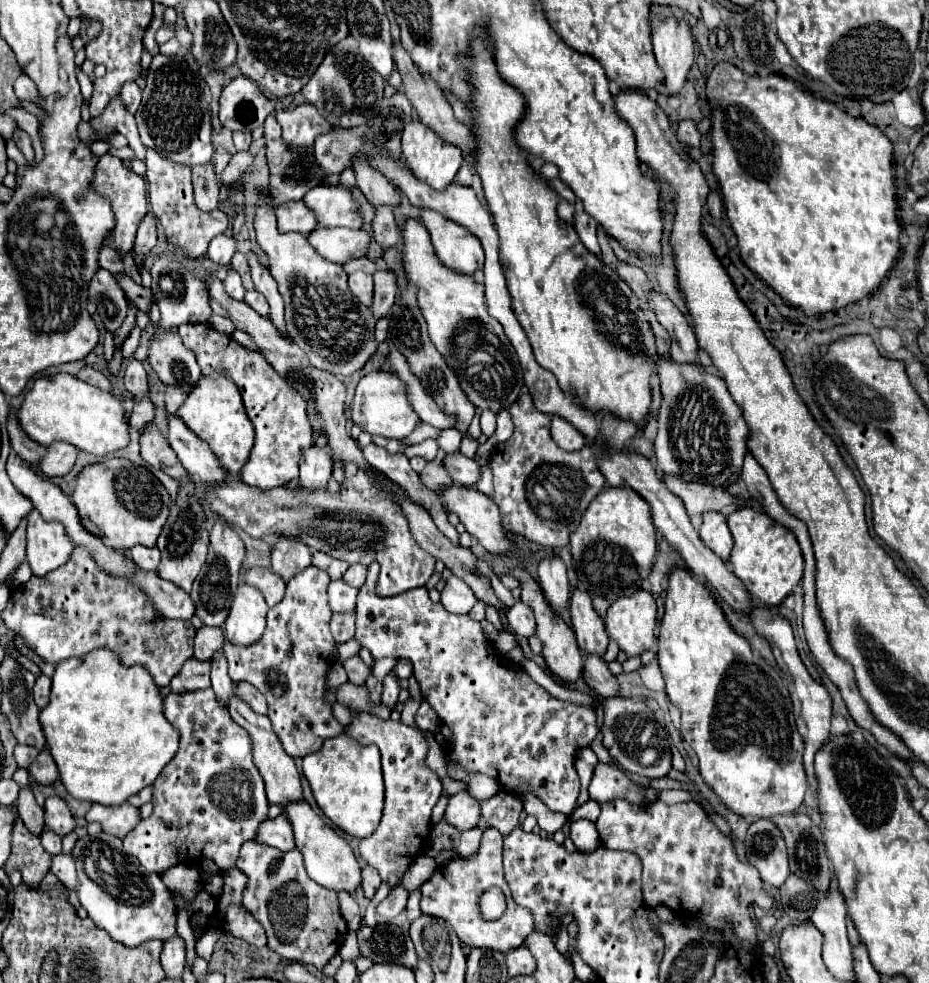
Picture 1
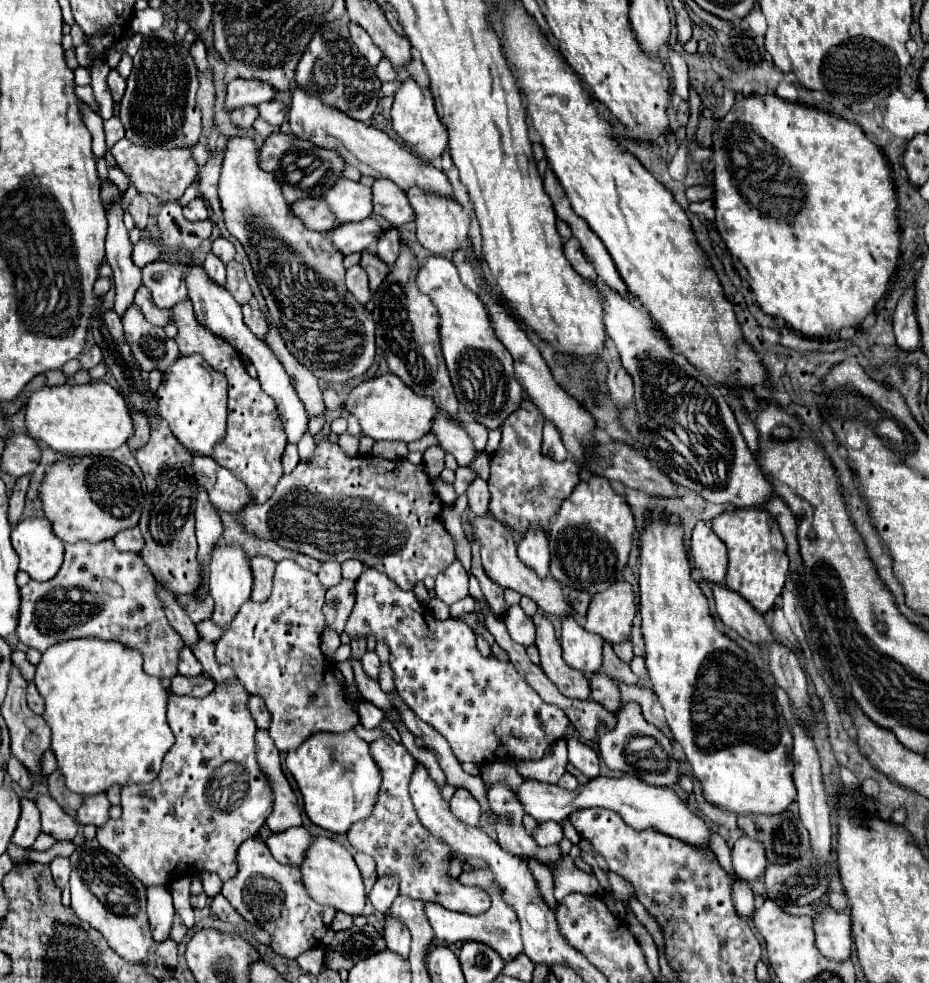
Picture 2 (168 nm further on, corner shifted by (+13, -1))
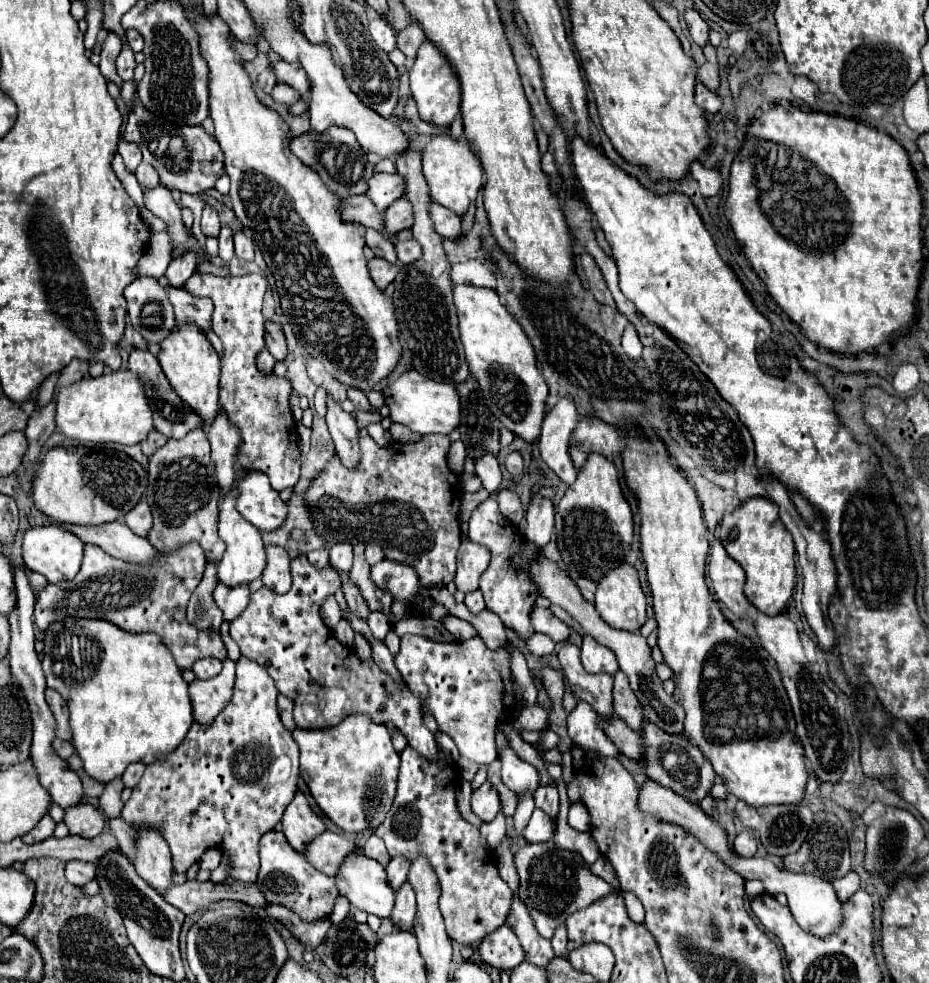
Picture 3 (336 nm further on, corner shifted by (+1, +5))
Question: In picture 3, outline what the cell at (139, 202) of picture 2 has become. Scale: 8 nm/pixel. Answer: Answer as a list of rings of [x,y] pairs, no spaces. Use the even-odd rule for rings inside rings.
[[[140,163],[138,171],[136,171],[136,179],[142,185],[142,189],[156,189],[160,185],[156,169],[152,165],[146,165],[146,163]]]

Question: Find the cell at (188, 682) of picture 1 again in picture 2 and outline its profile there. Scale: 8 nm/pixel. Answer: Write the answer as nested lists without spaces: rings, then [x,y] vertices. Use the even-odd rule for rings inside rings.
[[[176,675],[172,679],[170,691],[176,695],[188,695],[188,697],[206,697],[208,693],[212,693],[214,689],[214,681],[206,679],[204,675],[200,677],[184,677],[184,675]]]

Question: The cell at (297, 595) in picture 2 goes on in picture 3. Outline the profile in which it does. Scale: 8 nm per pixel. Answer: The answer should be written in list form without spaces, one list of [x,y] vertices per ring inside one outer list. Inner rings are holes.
[[[298,555],[296,559],[292,559],[292,589],[286,595],[276,595],[268,589],[260,589],[250,597],[248,607],[244,609],[244,613],[240,617],[236,617],[230,623],[230,637],[238,643],[240,651],[244,657],[260,663],[268,675],[274,679],[276,689],[286,695],[288,699],[294,701],[294,721],[298,729],[324,729],[330,725],[338,725],[344,717],[344,713],[348,711],[356,711],[356,713],[368,713],[372,715],[372,719],[376,721],[392,721],[400,731],[406,733],[408,737],[408,745],[414,747],[424,759],[434,759],[438,755],[438,745],[434,741],[434,735],[422,727],[422,713],[420,713],[420,697],[414,695],[410,689],[402,689],[390,675],[384,675],[378,671],[374,661],[368,663],[360,663],[360,659],[344,645],[338,643],[338,639],[334,641],[332,631],[324,625],[322,615],[320,615],[320,607],[328,596],[334,596],[335,592],[342,587],[342,579],[340,573],[336,569],[332,569],[330,565],[326,565],[324,569],[316,569],[310,565],[310,561],[306,559],[306,555]],[[332,687],[340,687],[346,691],[346,709],[342,711],[340,717],[334,719],[324,719],[322,717],[322,697],[332,689]],[[314,695],[314,707],[318,709],[318,715],[314,719],[314,723],[310,723],[304,713],[302,713],[302,703]]]

